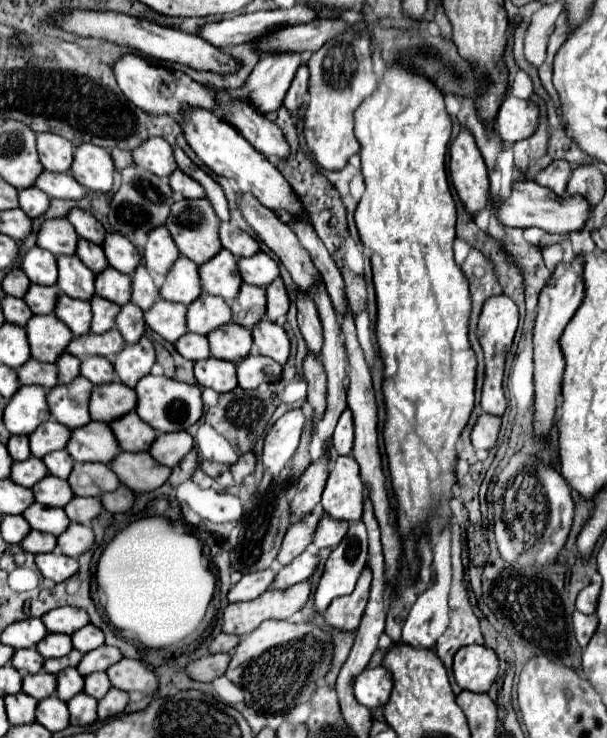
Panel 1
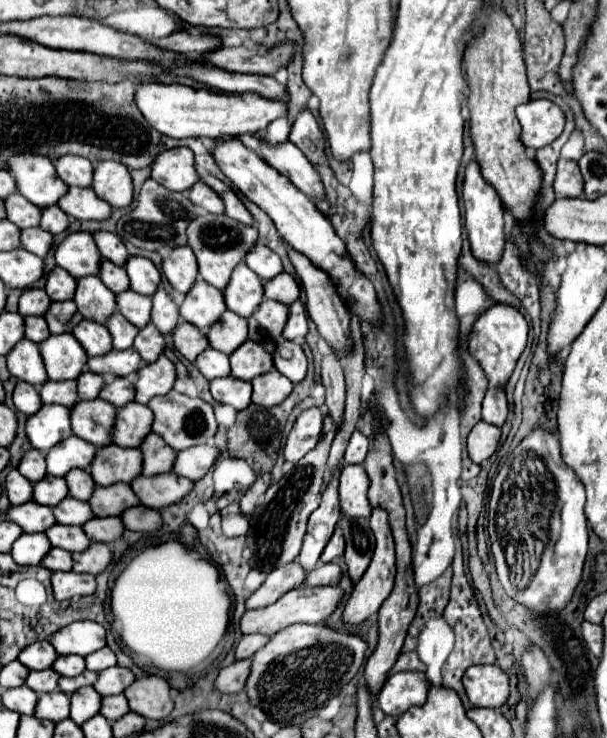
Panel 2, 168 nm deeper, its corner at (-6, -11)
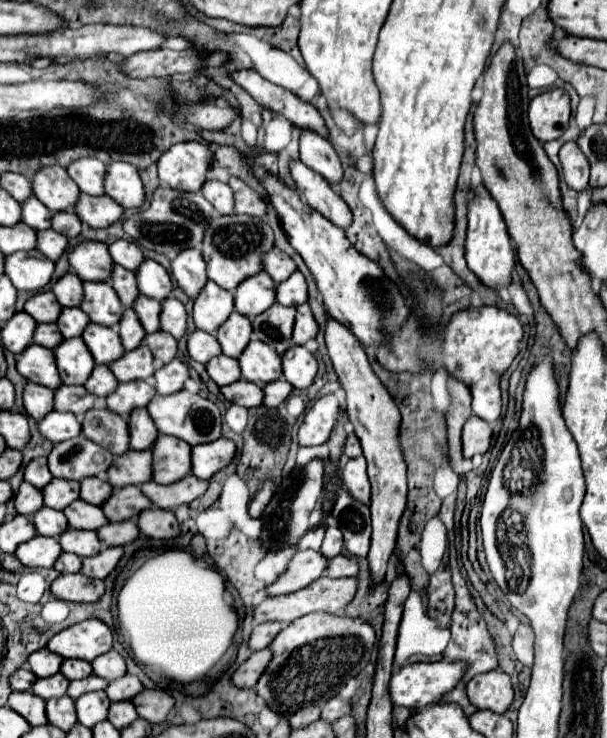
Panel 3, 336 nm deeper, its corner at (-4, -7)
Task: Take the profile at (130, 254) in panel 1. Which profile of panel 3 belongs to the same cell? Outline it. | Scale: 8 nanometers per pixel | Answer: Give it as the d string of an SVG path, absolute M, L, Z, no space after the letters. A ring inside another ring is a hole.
M145 259L137 269L137 287L139 293L163 301L171 291L171 277L169 273L153 259Z

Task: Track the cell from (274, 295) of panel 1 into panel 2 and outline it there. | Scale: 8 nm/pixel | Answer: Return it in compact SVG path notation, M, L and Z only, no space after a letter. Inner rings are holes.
M295 301L291 307L289 307L289 321L287 321L287 327L283 331L283 337L289 339L289 341L295 341L295 339L303 339L307 335L309 327L307 327L307 315L305 315L305 307L301 301Z

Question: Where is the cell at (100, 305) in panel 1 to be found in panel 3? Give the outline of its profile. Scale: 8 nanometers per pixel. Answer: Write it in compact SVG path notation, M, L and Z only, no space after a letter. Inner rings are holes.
M125 309L123 311L123 317L119 321L119 335L121 335L125 351L131 351L131 349L139 347L141 339L145 337L145 329L139 323L139 319L137 319L133 309Z

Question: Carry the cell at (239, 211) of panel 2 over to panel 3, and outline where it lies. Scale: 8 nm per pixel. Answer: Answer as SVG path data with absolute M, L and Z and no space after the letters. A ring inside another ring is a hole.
M231 177L227 183L235 195L235 213L245 213L253 217L263 217L267 213L265 201L251 187L247 187L241 179Z

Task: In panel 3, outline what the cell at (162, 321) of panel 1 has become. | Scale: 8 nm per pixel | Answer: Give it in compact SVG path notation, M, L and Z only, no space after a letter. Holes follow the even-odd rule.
M195 329L193 333L187 335L187 351L189 351L191 359L195 359L199 363L207 363L211 357L217 357L221 353L221 347L219 347L219 341L215 339L215 335Z

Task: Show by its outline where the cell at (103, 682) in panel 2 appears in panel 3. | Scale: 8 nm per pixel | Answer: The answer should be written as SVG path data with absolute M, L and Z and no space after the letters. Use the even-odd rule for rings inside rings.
M127 673L125 677L121 679L115 679L113 683L107 685L105 693L111 701L121 701L121 699L133 699L139 691L143 691L143 685L141 681L137 679L137 675L131 675Z

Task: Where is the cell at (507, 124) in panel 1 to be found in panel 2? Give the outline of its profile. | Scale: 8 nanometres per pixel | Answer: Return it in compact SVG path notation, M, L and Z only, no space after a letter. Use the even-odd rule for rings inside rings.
M535 99L517 107L521 123L521 139L529 149L541 149L551 145L565 127L565 113L559 105L549 99Z

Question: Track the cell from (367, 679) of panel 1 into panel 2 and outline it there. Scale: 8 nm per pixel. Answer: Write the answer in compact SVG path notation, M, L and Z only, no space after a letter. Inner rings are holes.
M401 671L391 675L381 693L377 695L377 705L385 715L399 717L413 705L423 705L427 701L427 691L431 681L423 671Z

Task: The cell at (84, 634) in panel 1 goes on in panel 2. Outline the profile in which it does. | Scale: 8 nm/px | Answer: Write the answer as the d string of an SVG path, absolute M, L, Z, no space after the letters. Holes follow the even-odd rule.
M105 647L103 651L95 651L95 653L87 655L85 661L87 661L87 669L91 669L95 673L101 673L101 671L117 665L117 657L109 647Z

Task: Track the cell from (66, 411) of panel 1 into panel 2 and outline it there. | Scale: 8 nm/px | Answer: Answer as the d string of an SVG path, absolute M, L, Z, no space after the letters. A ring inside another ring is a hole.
M103 399L79 401L71 409L73 433L95 447L107 447L113 443L113 423L117 409Z

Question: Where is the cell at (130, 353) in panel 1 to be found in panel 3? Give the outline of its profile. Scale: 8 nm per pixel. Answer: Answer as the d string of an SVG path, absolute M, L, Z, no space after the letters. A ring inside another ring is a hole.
M173 359L171 363L155 371L155 381L157 381L155 389L159 395L171 395L183 389L183 383L187 381L187 377L189 377L187 367L179 359Z

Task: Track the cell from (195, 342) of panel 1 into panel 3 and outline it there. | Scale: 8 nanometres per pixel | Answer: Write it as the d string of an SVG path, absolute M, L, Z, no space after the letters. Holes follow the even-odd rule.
M219 355L217 359L211 359L207 365L205 365L209 377L219 385L229 385L237 379L241 379L241 371L239 371L239 363L237 359L231 359L227 355Z

